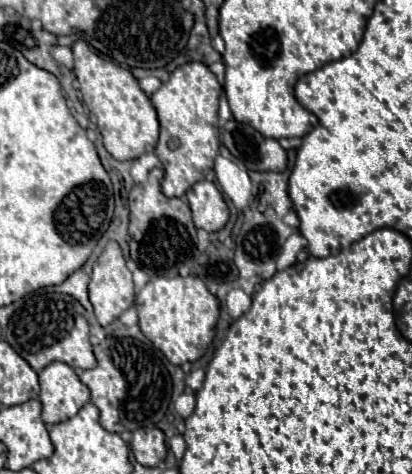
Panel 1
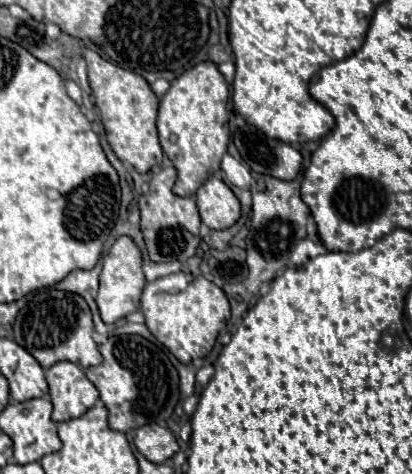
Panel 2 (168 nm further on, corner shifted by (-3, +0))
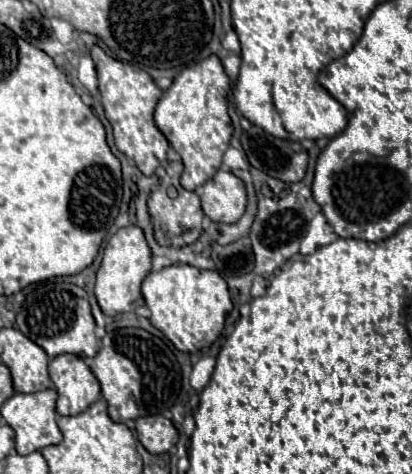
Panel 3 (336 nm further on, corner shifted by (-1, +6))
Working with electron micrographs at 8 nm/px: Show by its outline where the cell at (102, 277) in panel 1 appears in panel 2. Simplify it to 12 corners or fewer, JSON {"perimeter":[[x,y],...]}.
{"perimeter":[[119,236],[95,298],[105,324],[139,308],[141,252]]}

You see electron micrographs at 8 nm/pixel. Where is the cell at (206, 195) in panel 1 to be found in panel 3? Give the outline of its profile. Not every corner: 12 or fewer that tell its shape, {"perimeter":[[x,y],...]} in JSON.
{"perimeter":[[219,170],[203,184],[213,222],[235,224],[247,206],[243,180]]}

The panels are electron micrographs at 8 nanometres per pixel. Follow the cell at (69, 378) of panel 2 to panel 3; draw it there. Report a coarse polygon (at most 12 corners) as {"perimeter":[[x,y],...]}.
{"perimeter":[[83,358],[49,360],[57,412],[81,414],[101,398]]}

